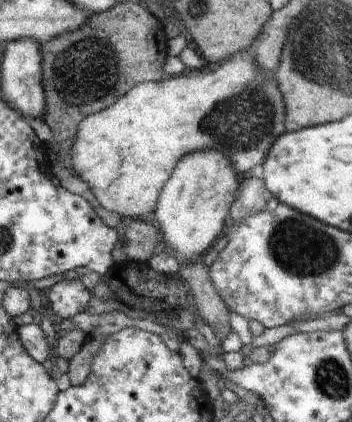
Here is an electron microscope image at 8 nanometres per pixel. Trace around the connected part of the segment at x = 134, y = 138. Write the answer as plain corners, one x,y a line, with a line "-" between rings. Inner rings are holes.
244,51
224,60
213,72
205,69
188,75
166,77
159,83
138,83
114,104
85,116
77,126
71,162
77,176
88,184
102,208
120,214
125,220
136,219
156,210
160,191
175,162
187,152
209,148
223,152
241,177
254,167
261,166
273,140
286,131
284,117
285,104
274,82
274,75
260,73
253,57

